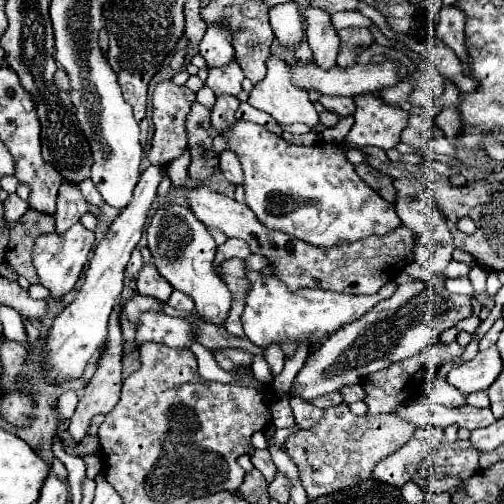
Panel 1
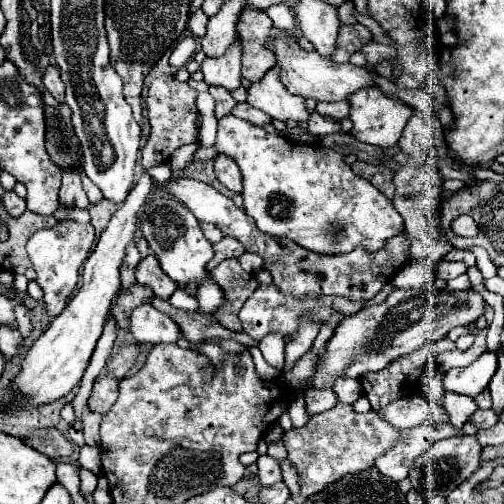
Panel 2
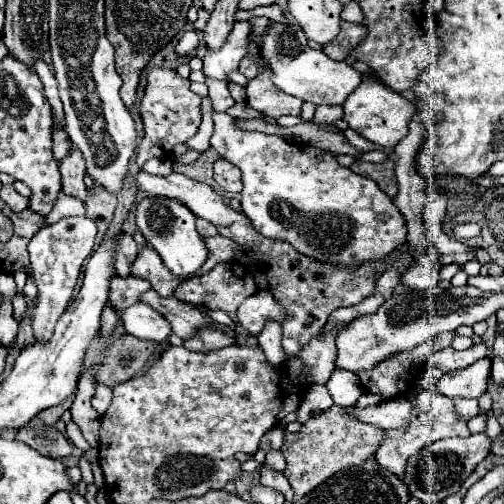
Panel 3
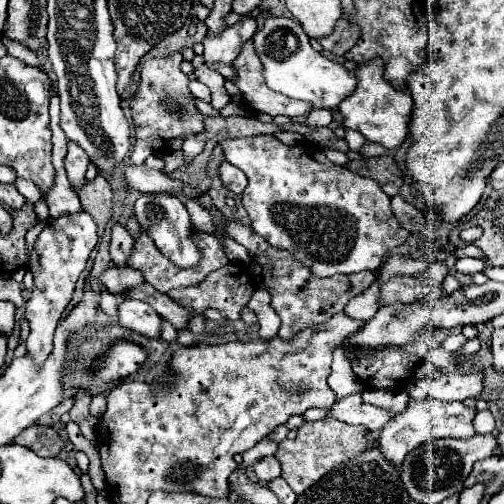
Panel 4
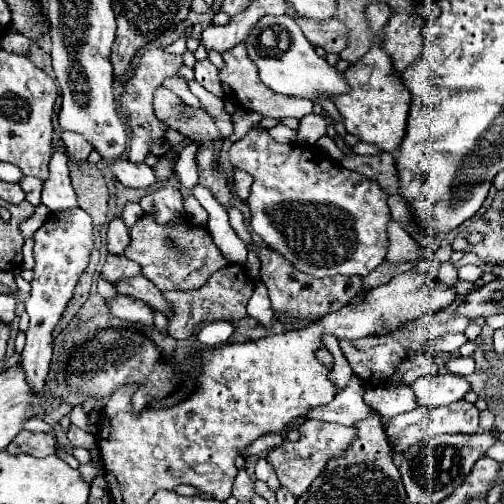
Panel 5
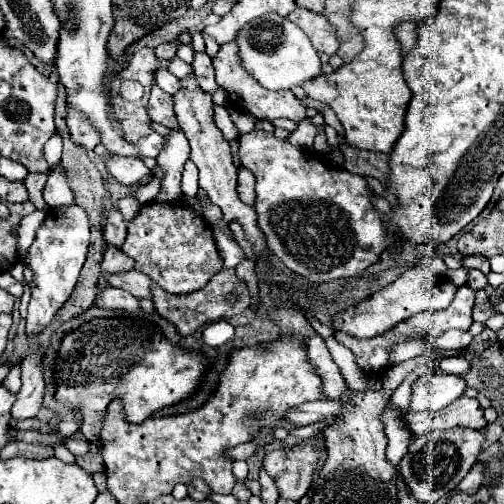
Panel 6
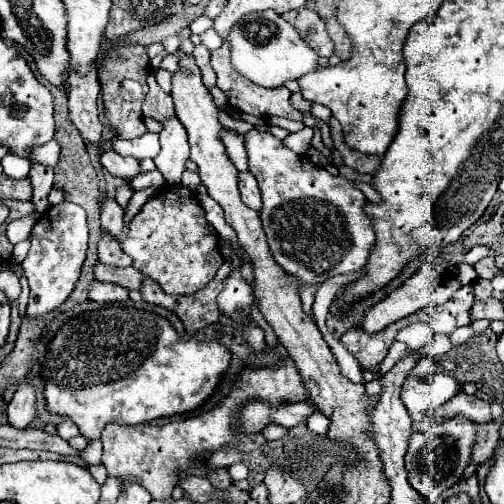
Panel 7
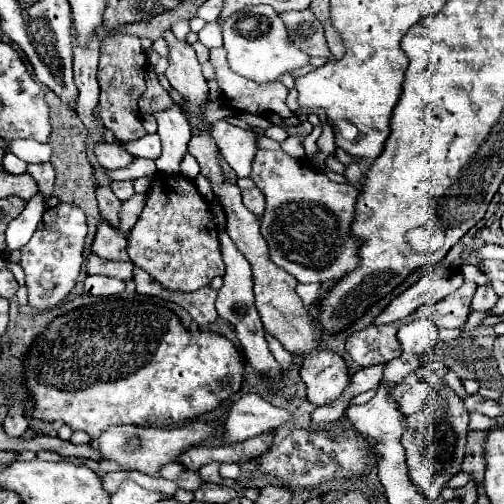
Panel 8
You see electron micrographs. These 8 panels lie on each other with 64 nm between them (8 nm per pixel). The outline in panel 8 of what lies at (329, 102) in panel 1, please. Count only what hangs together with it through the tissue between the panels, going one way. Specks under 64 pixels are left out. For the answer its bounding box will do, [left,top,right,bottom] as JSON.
[280,136,304,160]

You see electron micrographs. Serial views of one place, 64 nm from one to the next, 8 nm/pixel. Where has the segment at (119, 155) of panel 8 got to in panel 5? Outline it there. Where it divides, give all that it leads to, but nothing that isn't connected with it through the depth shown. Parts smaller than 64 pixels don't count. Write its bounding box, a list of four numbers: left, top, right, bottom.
[112,160,156,188]

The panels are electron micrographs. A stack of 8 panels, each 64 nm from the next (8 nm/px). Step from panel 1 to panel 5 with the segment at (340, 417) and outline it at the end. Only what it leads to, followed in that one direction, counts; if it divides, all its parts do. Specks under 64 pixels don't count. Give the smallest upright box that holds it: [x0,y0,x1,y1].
[266,420,354,498]

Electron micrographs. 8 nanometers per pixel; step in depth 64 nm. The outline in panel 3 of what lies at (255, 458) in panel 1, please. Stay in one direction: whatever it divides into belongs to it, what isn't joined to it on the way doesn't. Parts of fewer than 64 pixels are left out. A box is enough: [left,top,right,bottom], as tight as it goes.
[260,466,294,502]

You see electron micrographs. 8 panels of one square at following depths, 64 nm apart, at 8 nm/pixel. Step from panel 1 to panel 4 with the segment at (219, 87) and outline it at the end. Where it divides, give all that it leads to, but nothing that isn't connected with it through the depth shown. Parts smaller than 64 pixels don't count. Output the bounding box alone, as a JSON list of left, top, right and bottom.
[202,18,258,68]

